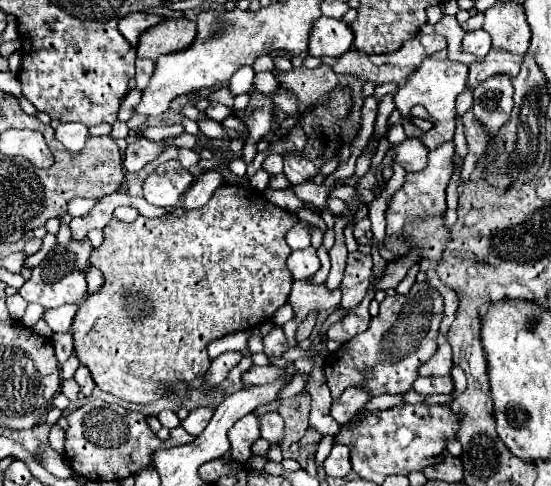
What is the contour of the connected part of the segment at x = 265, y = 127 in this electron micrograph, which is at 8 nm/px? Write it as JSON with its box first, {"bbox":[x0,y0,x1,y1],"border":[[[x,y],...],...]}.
{"bbox":[235,92,273,165],"border":[[[253,92],[244,112],[235,114],[244,121],[250,132],[249,139],[242,149],[242,158],[247,165],[253,161],[257,154],[256,145],[260,138],[272,130],[273,108],[272,100],[268,96]]]}

